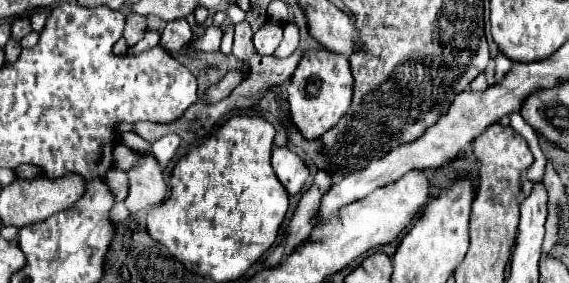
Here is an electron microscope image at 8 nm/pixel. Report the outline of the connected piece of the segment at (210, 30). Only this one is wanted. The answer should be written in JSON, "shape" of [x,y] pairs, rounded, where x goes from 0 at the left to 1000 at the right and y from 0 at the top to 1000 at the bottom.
{"shape":[[[366,92],[355,127],[341,134],[337,155],[341,155],[344,184],[376,184],[376,177],[383,177],[387,141],[390,141],[390,106],[380,92]]]}

